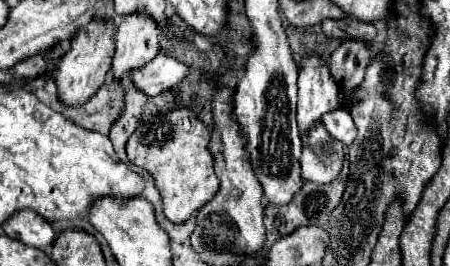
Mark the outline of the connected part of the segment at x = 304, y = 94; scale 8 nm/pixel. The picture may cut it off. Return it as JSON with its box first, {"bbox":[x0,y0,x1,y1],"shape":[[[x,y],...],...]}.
{"bbox":[298,57,342,135],"shape":[[[318,57],[304,59],[298,73],[298,127],[302,135],[316,123],[322,123],[324,113],[342,107],[338,93],[328,65]]]}

